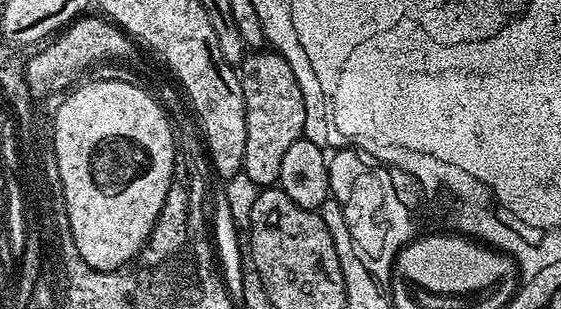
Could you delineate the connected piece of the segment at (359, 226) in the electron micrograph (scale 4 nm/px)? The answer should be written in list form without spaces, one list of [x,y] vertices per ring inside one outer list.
[[[355,148],[340,149],[327,160],[330,194],[341,206],[352,233],[361,264],[379,284],[387,284],[393,276],[395,257],[415,238],[416,225],[400,194],[393,174],[381,165],[371,165]]]

